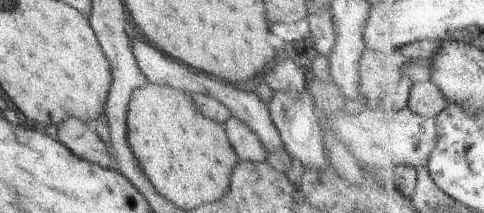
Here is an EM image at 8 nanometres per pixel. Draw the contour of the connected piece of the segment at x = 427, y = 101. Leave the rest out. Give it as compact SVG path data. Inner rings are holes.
M421 68L416 70L416 80L418 83L409 99L409 109L423 116L437 118L450 105L448 97L436 82L427 79L427 74Z

